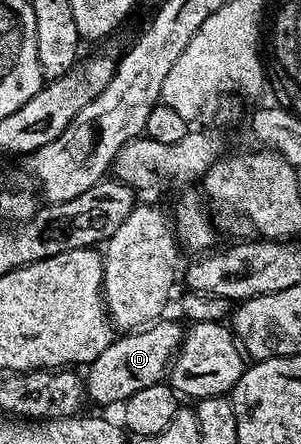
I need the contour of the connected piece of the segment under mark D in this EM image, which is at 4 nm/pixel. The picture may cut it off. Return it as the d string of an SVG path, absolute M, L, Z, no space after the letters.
M162 318L140 330L114 338L111 346L107 346L107 350L103 350L103 354L99 354L99 358L88 365L86 372L89 373L84 373L83 383L90 401L93 399L97 404L120 405L131 398L131 394L166 379L183 339L183 328L169 319Z

